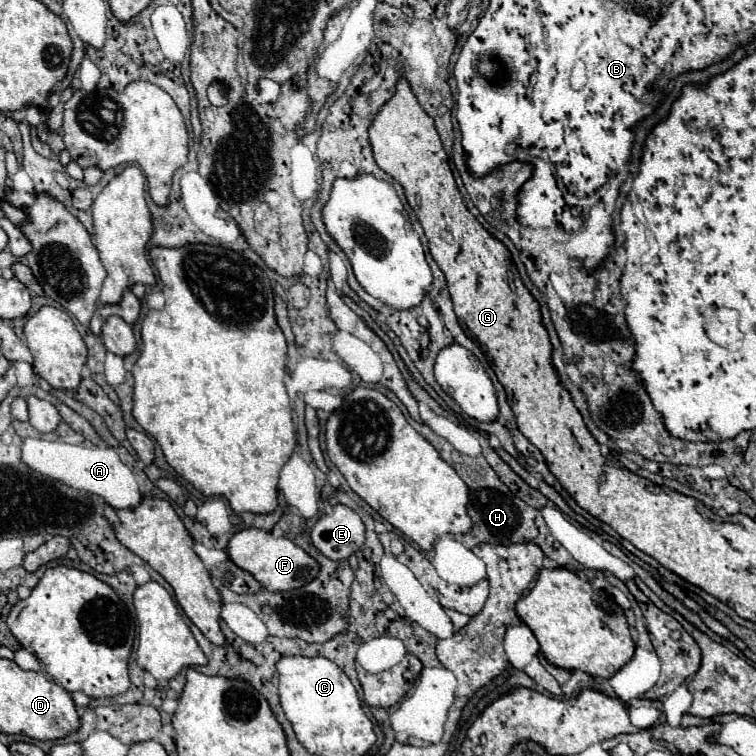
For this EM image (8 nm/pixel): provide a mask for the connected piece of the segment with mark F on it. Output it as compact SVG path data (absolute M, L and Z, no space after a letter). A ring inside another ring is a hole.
M243 529L233 535L229 541L227 553L235 565L247 569L265 589L269 591L293 591L309 581L313 581L319 573L319 563L305 553L299 545L295 545L289 537L275 537L269 531L261 529Z

